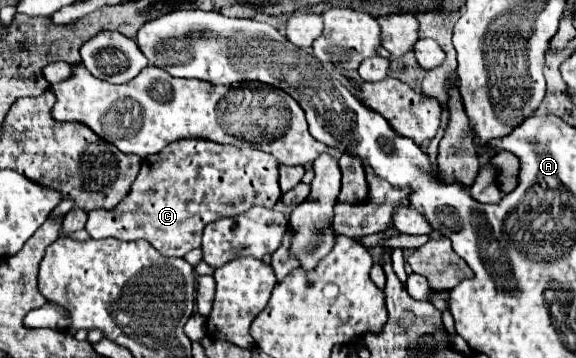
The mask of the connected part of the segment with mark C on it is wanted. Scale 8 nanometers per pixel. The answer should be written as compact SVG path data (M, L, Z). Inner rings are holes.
M181 139L171 143L163 151L143 159L143 165L131 187L131 193L113 209L89 211L85 229L91 237L115 237L123 241L149 241L165 257L185 257L191 249L201 247L201 235L205 225L223 219L237 217L249 211L253 205L275 207L281 197L277 159L261 149L237 149L233 145L219 145L207 139Z

